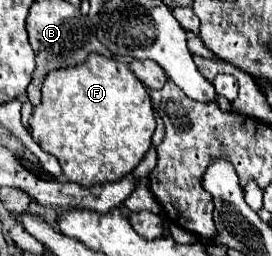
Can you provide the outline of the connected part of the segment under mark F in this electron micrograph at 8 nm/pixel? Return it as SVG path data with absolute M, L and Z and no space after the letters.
M91 54L83 64L59 68L47 74L41 88L41 104L33 108L29 130L33 140L49 154L53 154L67 180L93 186L103 182L117 182L131 174L151 148L151 136L155 130L155 116L151 98L143 82L131 76L129 66L115 62L103 54Z

